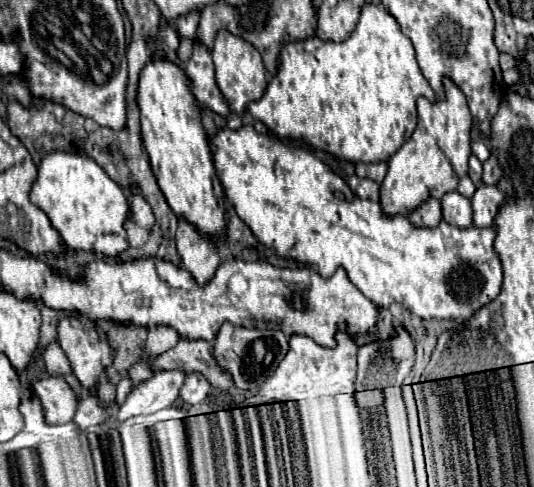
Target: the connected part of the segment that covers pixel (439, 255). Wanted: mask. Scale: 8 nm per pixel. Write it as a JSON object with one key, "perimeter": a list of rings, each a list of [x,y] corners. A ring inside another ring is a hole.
{"perimeter":[[[244,125],[238,131],[222,129],[214,135],[214,165],[238,217],[266,247],[280,257],[316,265],[322,277],[330,277],[336,267],[344,267],[350,281],[378,307],[388,307],[396,301],[420,319],[470,319],[500,293],[502,263],[494,251],[496,229],[492,227],[460,229],[444,219],[436,227],[416,227],[406,215],[386,215],[380,203],[356,197],[346,181],[310,149],[256,133],[252,125]],[[462,275],[462,291],[456,297],[448,291],[448,281],[456,281]]]}

